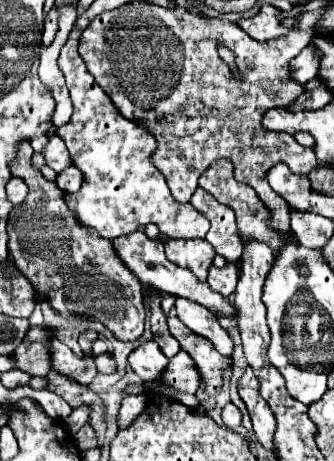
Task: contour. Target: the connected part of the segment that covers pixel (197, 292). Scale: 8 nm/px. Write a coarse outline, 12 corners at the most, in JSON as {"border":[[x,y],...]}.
{"border":[[141,230],[113,248],[143,286],[235,314],[225,296],[167,260]]}

